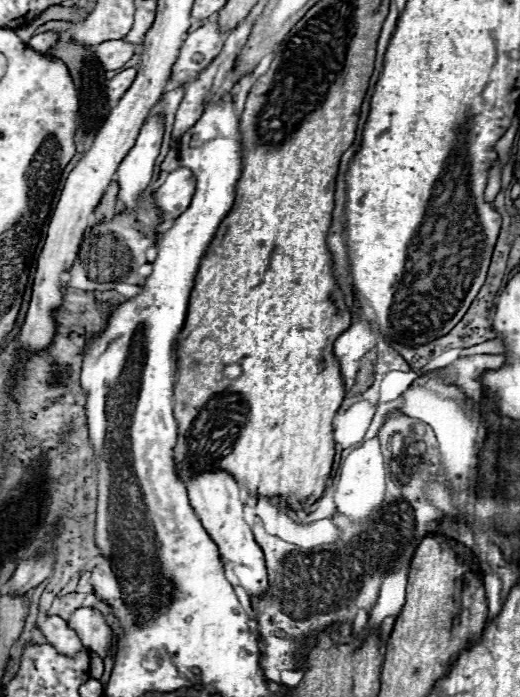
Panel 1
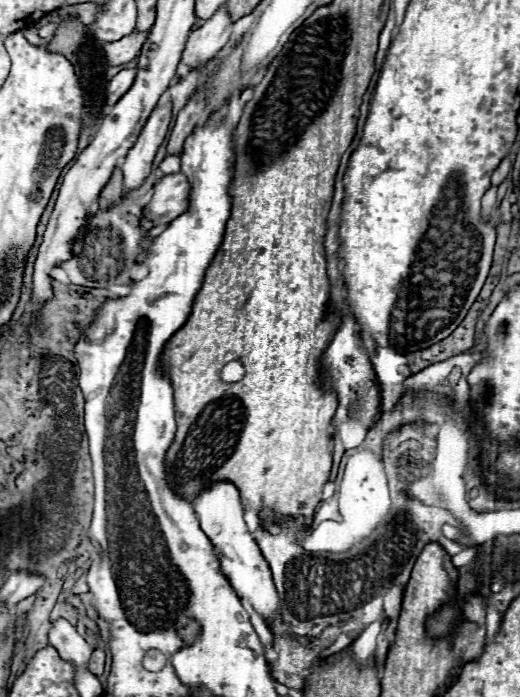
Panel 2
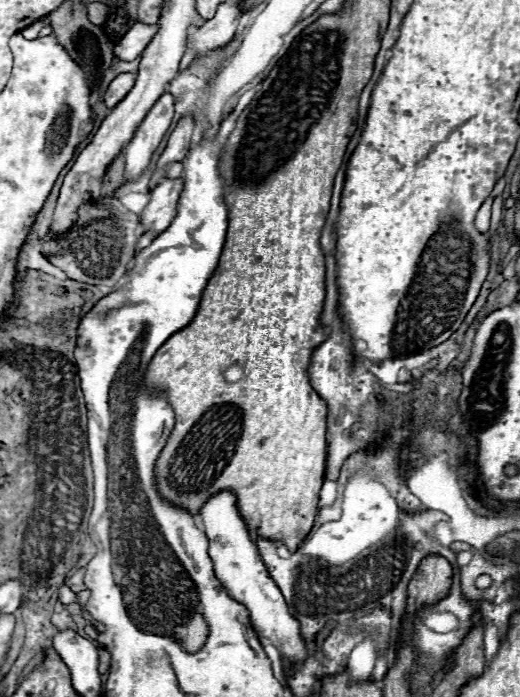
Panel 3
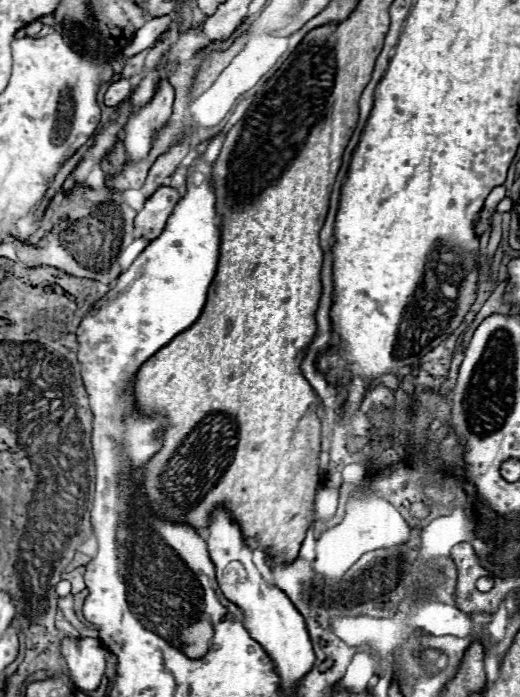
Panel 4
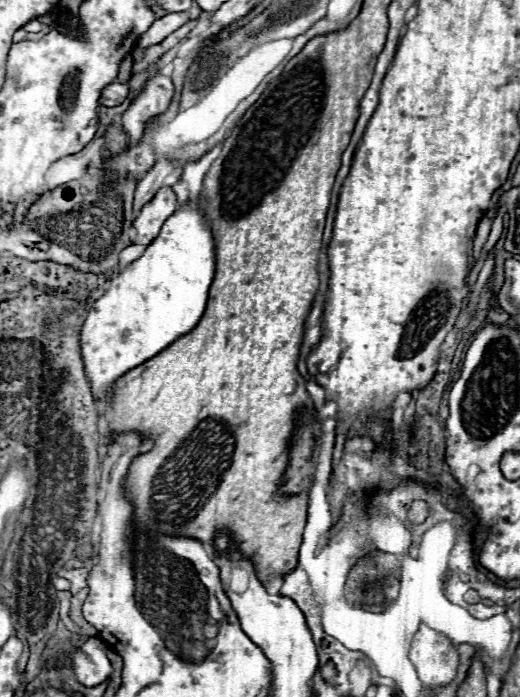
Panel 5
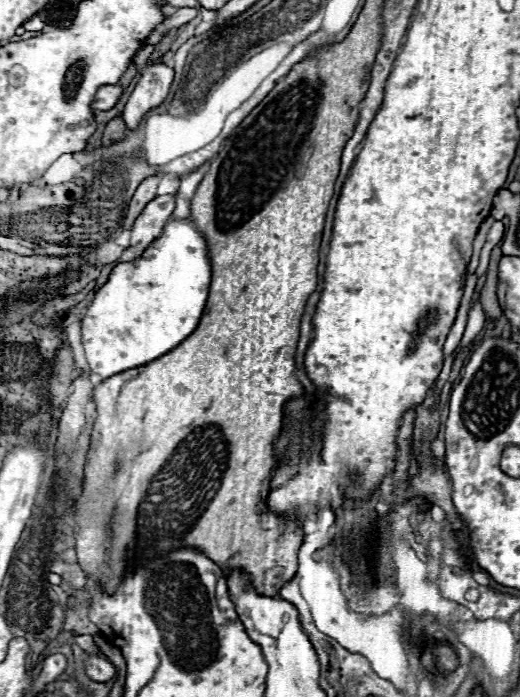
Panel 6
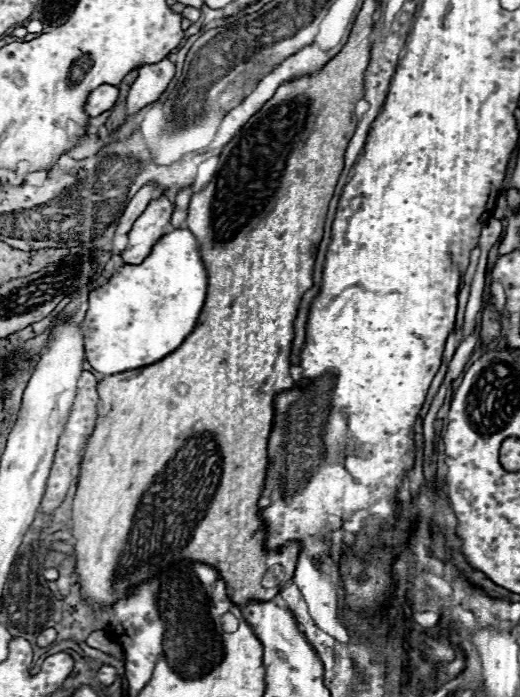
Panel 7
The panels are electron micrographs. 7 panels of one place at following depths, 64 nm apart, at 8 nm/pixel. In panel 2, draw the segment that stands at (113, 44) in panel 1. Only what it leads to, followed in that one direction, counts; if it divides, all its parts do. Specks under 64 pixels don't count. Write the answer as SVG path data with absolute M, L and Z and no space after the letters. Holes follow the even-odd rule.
M138 32L138 34L128 34L128 36L124 36L122 40L116 40L116 42L106 42L102 46L102 50L104 50L108 64L120 66L120 64L126 64L132 58L136 58L146 36L148 36L148 32Z

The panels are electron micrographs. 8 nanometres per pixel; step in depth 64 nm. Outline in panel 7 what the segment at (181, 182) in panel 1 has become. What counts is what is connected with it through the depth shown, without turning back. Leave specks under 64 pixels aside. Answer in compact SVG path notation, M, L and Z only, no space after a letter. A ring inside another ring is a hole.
M160 196L154 198L142 216L134 222L128 238L126 250L120 254L124 264L140 264L148 254L150 248L170 230L170 216L174 210L174 202L170 198Z

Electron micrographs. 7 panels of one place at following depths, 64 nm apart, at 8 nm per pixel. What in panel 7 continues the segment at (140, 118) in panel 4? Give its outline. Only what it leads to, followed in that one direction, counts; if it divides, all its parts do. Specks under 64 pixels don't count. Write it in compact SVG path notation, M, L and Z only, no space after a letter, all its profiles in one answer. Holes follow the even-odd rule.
M160 60L156 64L144 64L138 68L138 78L130 86L126 98L126 110L130 116L138 114L144 106L156 102L168 88L174 76L174 64L170 60Z

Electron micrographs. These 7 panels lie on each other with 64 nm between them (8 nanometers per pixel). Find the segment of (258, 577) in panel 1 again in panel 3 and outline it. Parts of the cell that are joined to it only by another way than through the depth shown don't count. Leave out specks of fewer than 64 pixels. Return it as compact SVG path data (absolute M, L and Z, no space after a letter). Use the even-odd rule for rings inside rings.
M220 490L214 496L210 496L202 504L198 518L210 540L210 556L214 560L216 576L222 582L222 586L226 588L226 592L248 608L254 630L262 630L262 634L268 636L272 640L272 644L278 648L280 656L286 658L290 664L306 660L308 654L306 654L306 644L300 636L300 624L294 616L290 616L284 596L280 594L278 586L274 584L274 580L268 574L268 568L264 566L264 562L258 556L256 544L250 540L246 524L238 512L234 492Z

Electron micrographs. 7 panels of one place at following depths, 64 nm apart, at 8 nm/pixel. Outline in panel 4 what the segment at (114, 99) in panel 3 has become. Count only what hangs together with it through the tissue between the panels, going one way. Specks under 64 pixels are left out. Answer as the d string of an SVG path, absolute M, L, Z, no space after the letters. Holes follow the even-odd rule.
M120 78L120 80L112 82L110 88L108 88L108 92L106 92L104 104L106 106L118 106L122 100L126 100L126 96L130 94L130 90L132 90L130 78Z

